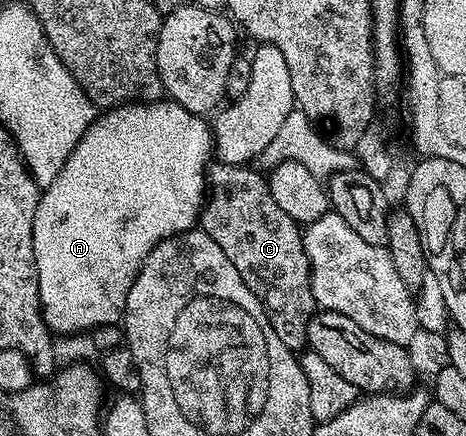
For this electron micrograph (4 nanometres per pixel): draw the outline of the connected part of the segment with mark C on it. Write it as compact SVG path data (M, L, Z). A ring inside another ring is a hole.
M215 161L208 170L208 193L202 203L200 228L232 260L240 280L257 296L270 315L270 323L280 336L280 344L295 352L307 349L306 325L316 313L310 287L310 266L305 254L299 223L272 200L267 179L249 165Z

